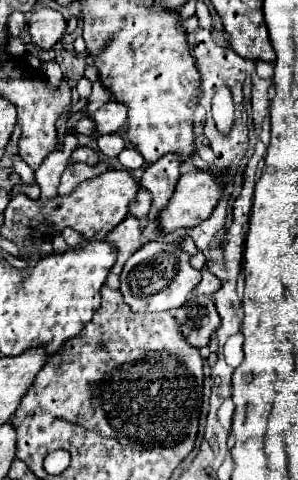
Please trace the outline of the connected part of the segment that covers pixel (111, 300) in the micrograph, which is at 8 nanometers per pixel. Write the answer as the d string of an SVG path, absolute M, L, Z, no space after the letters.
M103 286L101 306L91 322L73 340L65 342L57 354L51 354L21 400L17 418L11 422L17 426L29 410L41 410L41 414L53 414L53 418L69 418L69 422L77 422L77 426L85 426L87 430L101 430L107 438L117 438L121 446L133 446L133 450L173 450L173 458L183 460L195 444L201 400L203 356L195 346L185 342L171 312L135 314L119 290Z

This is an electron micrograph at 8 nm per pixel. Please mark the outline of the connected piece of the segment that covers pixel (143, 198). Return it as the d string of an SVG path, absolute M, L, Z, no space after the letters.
M141 188L141 194L137 194L133 206L129 206L129 212L135 216L135 218L145 218L151 210L151 198L149 198L149 192L145 192Z

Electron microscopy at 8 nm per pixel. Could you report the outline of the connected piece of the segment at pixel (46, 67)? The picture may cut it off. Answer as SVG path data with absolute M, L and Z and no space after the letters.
M49 60L49 62L43 65L43 77L51 86L57 86L61 81L61 76L63 76L63 72L61 72L61 68L59 68L57 62Z

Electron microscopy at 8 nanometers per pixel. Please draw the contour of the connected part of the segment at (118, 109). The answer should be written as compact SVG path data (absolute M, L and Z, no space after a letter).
M109 100L107 104L103 104L95 116L93 116L97 128L97 136L101 134L113 134L117 132L125 122L127 122L127 106L123 102L117 102L117 100Z

